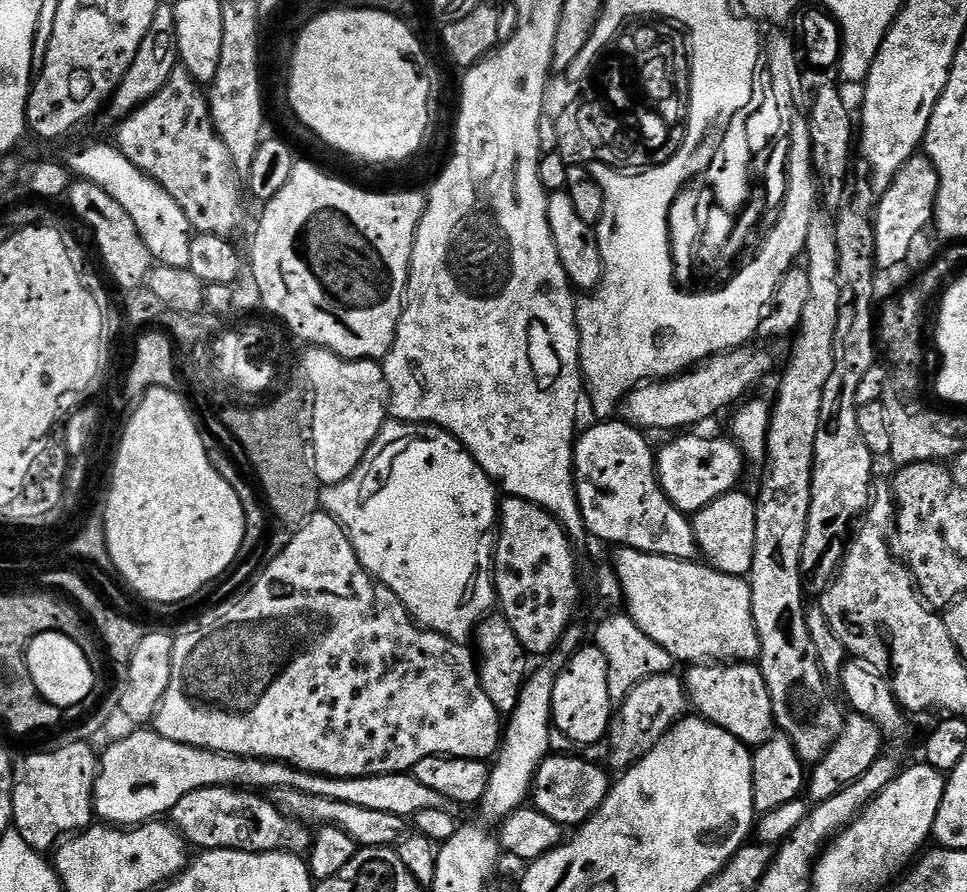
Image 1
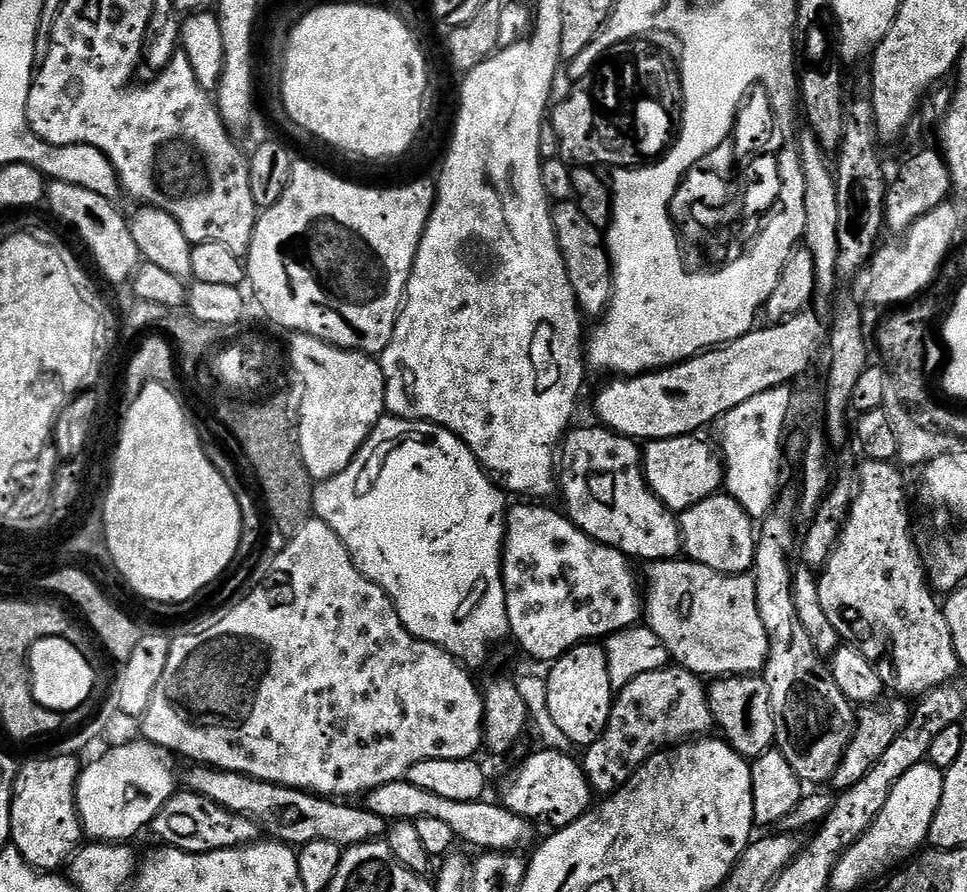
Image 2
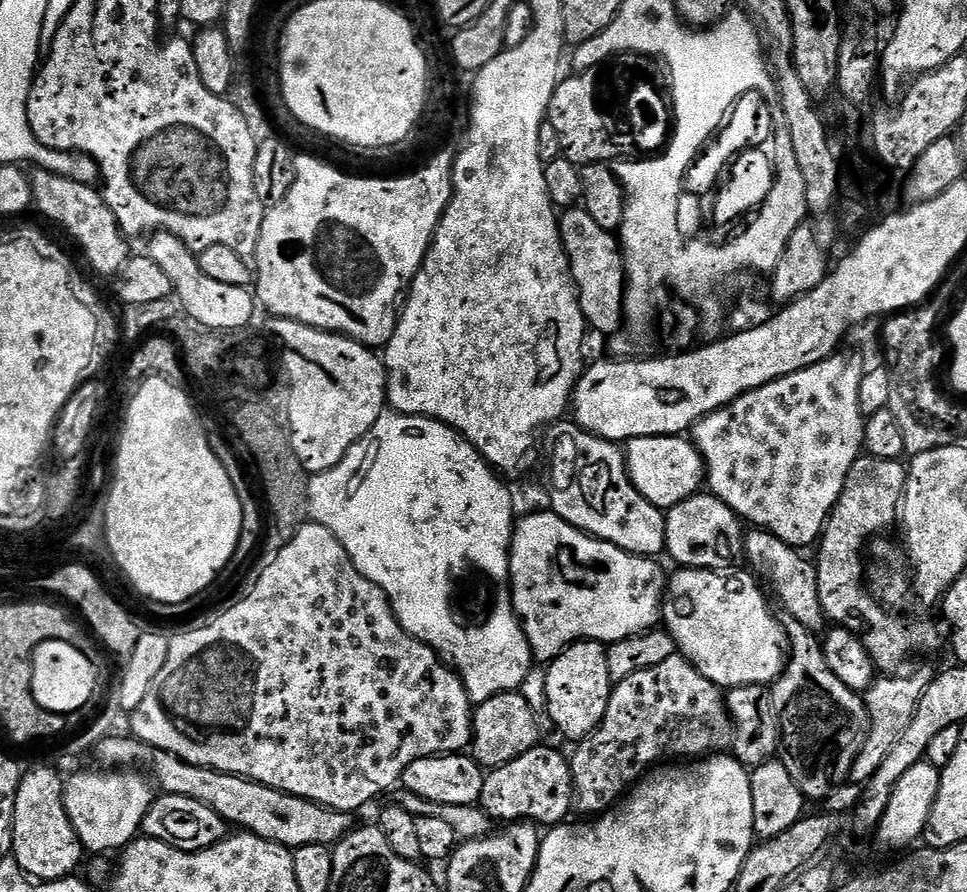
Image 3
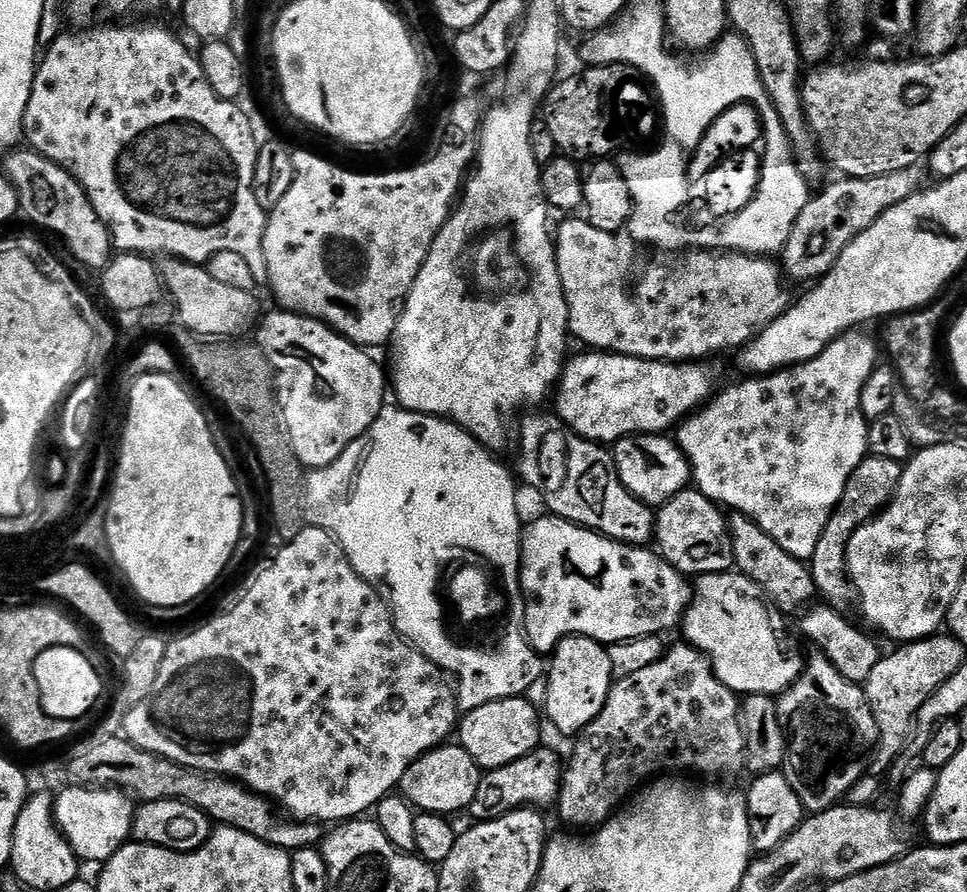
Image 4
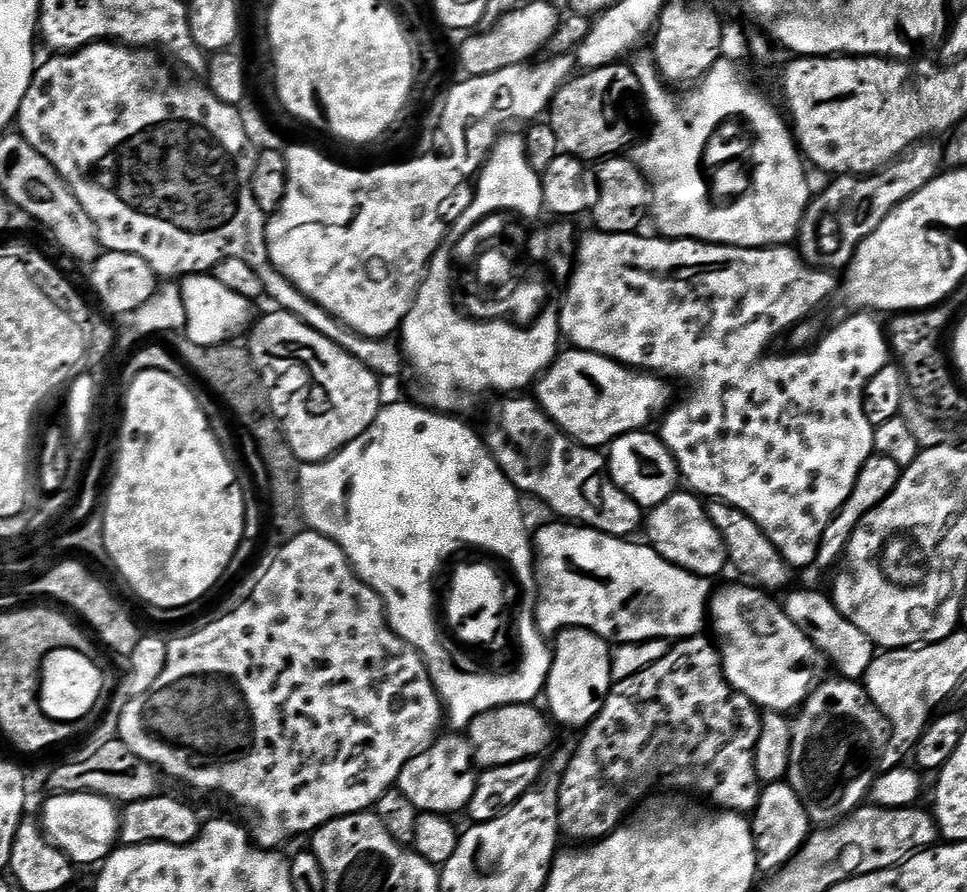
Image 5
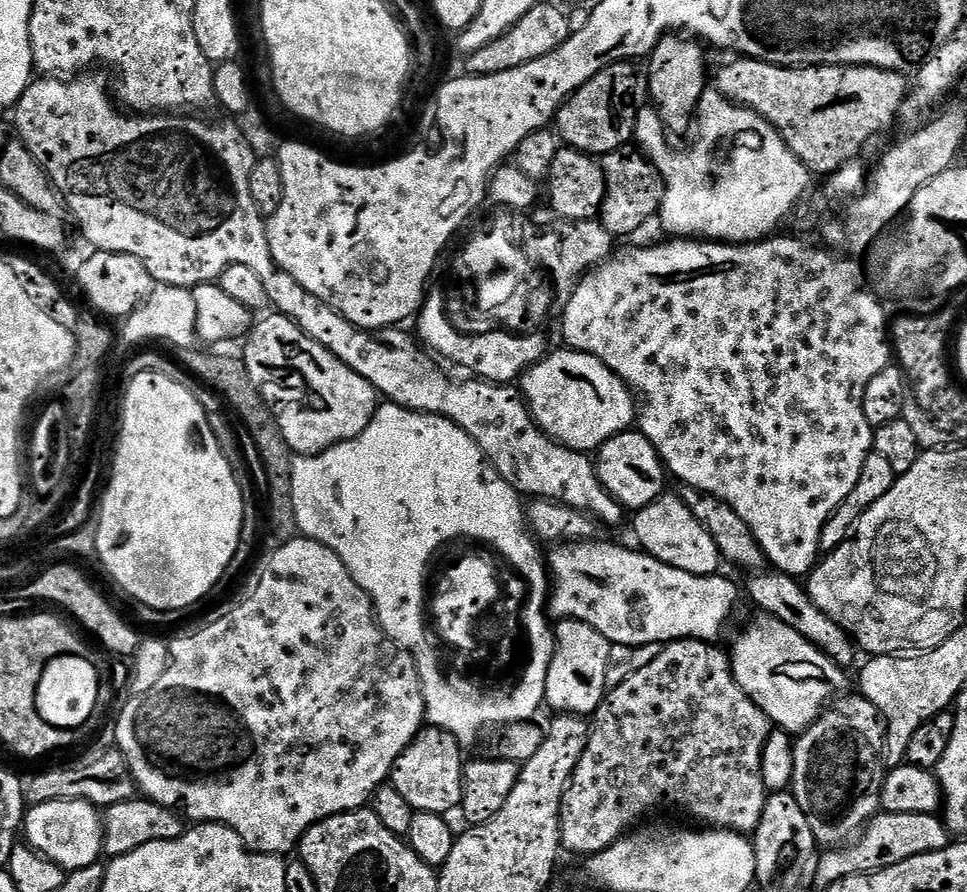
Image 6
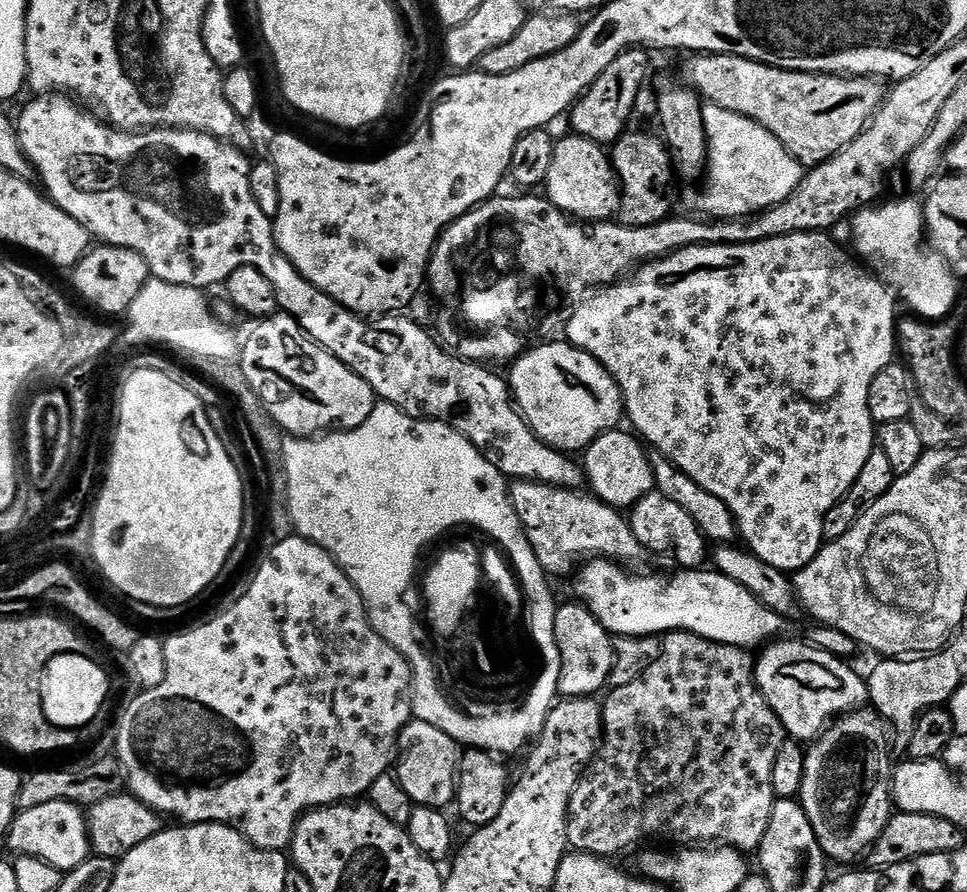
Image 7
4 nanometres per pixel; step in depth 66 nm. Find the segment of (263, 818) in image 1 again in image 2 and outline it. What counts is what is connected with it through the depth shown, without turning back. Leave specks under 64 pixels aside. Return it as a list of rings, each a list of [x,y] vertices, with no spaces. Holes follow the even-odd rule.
[[[180,790],[173,794],[158,810],[152,820],[151,831],[156,831],[156,836],[161,845],[177,848],[180,852],[213,852],[223,848],[242,848],[245,844],[257,843],[258,825],[249,816],[226,810],[210,798]]]

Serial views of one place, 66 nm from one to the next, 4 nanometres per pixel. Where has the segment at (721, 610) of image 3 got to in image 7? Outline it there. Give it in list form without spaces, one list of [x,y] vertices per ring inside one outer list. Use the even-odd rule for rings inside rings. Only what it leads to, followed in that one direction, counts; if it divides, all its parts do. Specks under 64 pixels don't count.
[[[777,639],[763,649],[764,652],[754,664],[756,684],[766,702],[778,714],[785,733],[797,742],[811,742],[824,733],[824,729],[837,718],[855,712],[861,706],[869,703],[868,685],[863,675],[859,676],[854,669],[839,656],[831,656],[823,652],[811,642],[803,644],[800,640]]]

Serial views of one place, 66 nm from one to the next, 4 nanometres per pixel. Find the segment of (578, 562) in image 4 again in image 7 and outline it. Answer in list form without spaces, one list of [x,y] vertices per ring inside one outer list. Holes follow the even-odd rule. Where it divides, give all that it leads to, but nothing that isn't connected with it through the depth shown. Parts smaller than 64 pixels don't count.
[[[603,558],[589,559],[583,567],[575,573],[575,576],[577,575],[575,599],[588,608],[590,614],[594,614],[594,618],[598,618],[598,622],[602,622],[604,629],[613,637],[654,636],[660,638],[669,632],[689,632],[706,638],[710,642],[752,650],[755,644],[764,646],[775,641],[783,633],[780,631],[786,626],[786,620],[774,610],[761,604],[750,590],[717,570],[676,570],[673,576],[631,576],[624,569],[627,567]]]

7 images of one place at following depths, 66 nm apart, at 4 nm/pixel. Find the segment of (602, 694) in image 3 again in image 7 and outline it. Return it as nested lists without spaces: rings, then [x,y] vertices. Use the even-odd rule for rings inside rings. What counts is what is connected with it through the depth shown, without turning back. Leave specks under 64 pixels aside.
[[[579,602],[561,603],[554,618],[554,632],[557,634],[558,650],[561,651],[561,680],[559,695],[595,697],[596,691],[607,685],[612,664],[616,661],[613,637],[604,629],[602,622],[590,614],[590,610]]]

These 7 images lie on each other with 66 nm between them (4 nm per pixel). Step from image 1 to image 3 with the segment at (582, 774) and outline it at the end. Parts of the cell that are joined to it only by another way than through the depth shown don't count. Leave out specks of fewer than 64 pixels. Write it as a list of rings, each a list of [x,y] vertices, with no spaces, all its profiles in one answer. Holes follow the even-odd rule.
[[[537,744],[519,758],[491,769],[485,775],[479,805],[497,821],[523,820],[549,828],[556,827],[569,817],[567,815],[572,811],[574,801],[572,767],[567,755],[562,750]]]

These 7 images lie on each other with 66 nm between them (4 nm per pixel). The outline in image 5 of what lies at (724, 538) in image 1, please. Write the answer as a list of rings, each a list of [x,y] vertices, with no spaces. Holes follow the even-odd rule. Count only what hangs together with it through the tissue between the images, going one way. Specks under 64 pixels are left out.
[[[677,490],[666,498],[657,508],[651,509],[646,516],[647,543],[666,562],[677,564],[695,576],[716,578],[723,568],[729,567],[728,551],[724,545],[722,534],[718,534],[718,526],[708,516],[705,501],[691,490]]]

